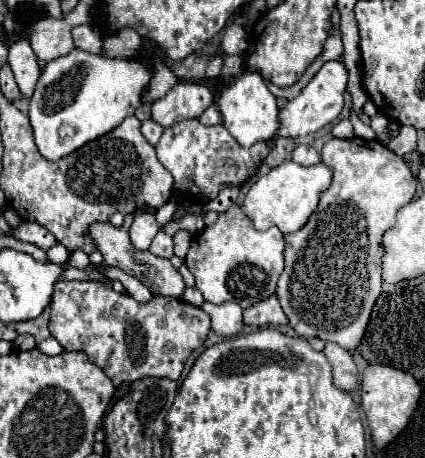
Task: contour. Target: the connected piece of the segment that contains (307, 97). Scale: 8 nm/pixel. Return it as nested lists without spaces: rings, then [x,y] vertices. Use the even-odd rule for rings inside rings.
[[[327,61],[317,75],[309,81],[309,85],[295,97],[291,99],[281,111],[279,111],[279,129],[275,137],[303,137],[309,133],[319,131],[327,123],[335,121],[337,115],[343,109],[343,95],[347,89],[347,69],[341,61]]]

